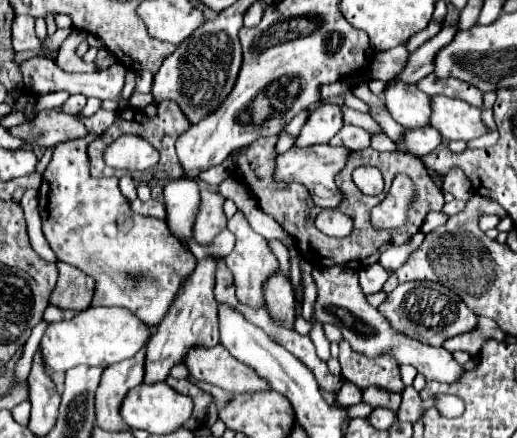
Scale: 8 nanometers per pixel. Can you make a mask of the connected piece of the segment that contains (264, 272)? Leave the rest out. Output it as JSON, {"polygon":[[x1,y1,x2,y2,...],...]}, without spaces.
{"polygon":[[236,211,236,215,232,219,228,219,228,229,236,235,236,247,234,251,224,257,226,267,232,271,234,275,234,285,236,285,236,297,246,303,246,305,254,305,254,307,264,307,262,301,262,283,266,281,266,277,278,269,278,261,274,257,274,253,268,249,268,241,264,237,260,237,246,221,246,217]]}

